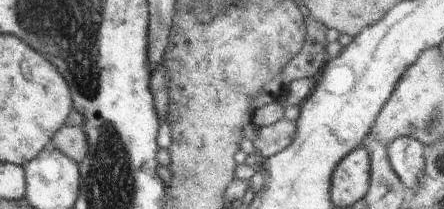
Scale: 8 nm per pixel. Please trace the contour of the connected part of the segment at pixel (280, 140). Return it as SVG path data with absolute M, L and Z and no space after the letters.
M285 117L274 124L258 127L256 138L253 140L254 155L259 159L265 159L286 149L294 139L296 128L296 122L289 121Z

